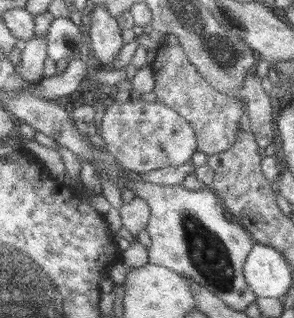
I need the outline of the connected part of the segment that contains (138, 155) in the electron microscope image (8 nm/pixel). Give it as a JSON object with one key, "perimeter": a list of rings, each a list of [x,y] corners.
{"perimeter":[[[110,95],[107,98],[107,108],[101,121],[98,137],[107,144],[108,152],[127,170],[139,174],[167,166],[178,166],[187,163],[198,151],[197,136],[188,121],[174,109],[161,102],[148,102],[140,98],[132,98],[129,102],[118,103]]]}

